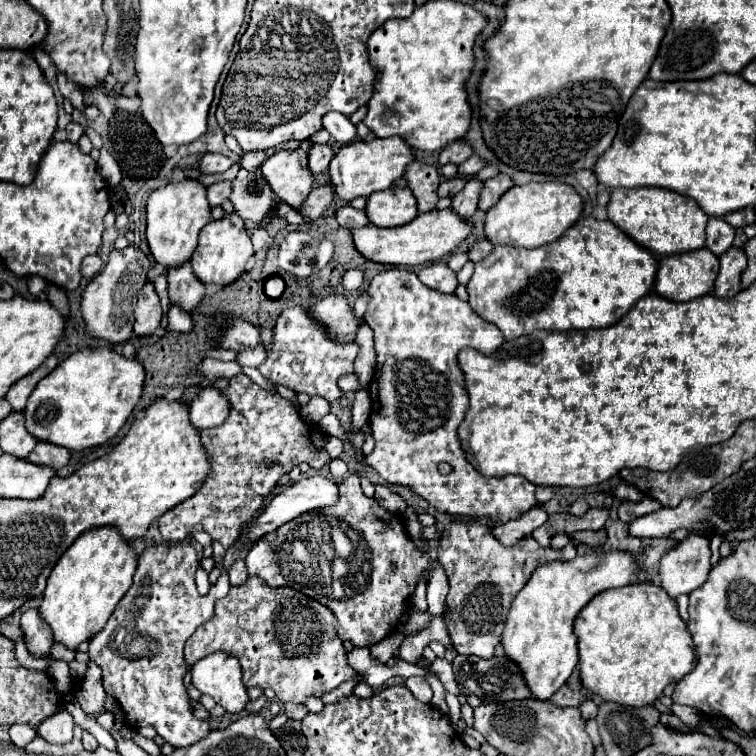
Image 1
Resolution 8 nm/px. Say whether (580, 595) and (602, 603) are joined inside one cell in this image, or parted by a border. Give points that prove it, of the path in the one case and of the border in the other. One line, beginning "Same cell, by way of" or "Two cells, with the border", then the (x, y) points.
Two cells, with the border (578, 667), (578, 638), (574, 633), (574, 625), (579, 612), (597, 594), (611, 588), (628, 586), (639, 581)

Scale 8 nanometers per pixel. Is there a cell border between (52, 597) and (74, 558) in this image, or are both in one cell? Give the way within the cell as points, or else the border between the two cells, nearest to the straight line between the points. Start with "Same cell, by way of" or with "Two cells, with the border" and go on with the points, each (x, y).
Same cell, by way of (53, 601), (79, 572)

